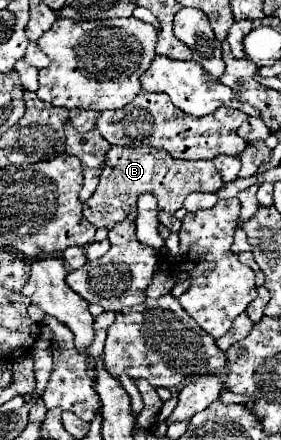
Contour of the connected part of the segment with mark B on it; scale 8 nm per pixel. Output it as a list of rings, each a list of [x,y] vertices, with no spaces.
[[[144,144],[142,146],[110,146],[108,158],[104,160],[104,166],[102,166],[100,184],[98,184],[96,192],[84,202],[84,218],[90,224],[94,224],[96,228],[110,230],[116,222],[122,222],[128,214],[136,212],[138,196],[142,196],[144,192],[156,196],[158,212],[176,212],[178,208],[182,208],[188,194],[192,194],[192,192],[218,192],[222,188],[222,184],[224,184],[222,176],[218,174],[218,170],[214,168],[214,164],[210,160],[176,160],[168,152],[156,150],[154,146],[144,146]]]

